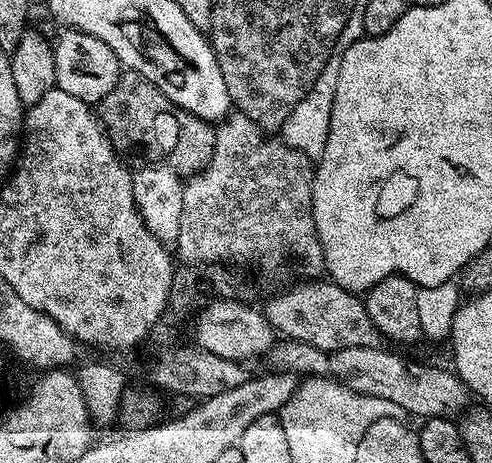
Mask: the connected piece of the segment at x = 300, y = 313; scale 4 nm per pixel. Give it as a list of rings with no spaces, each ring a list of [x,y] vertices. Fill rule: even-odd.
[[[300,281],[275,295],[265,306],[269,325],[283,339],[317,345],[317,349],[357,349],[380,346],[379,330],[367,312],[366,302],[358,294],[330,281]]]

